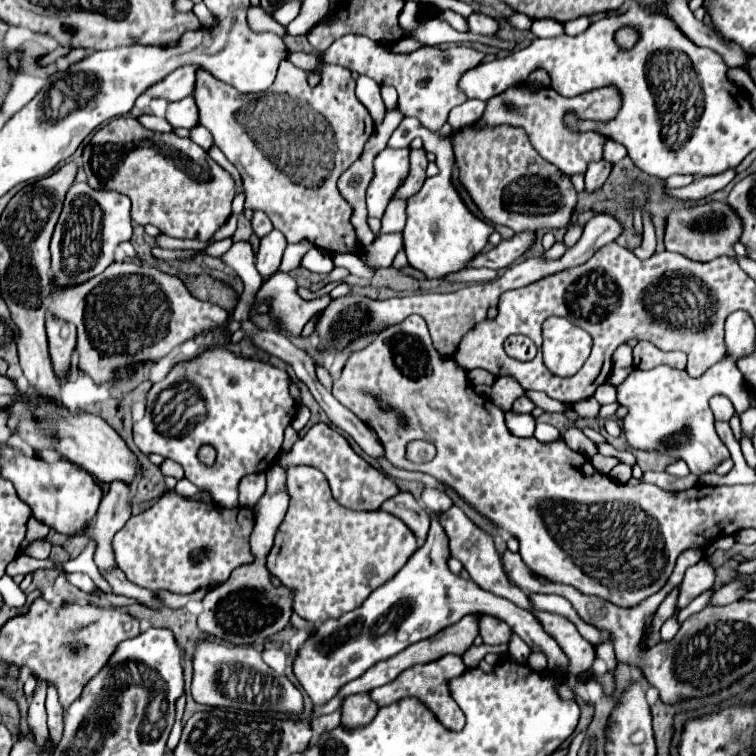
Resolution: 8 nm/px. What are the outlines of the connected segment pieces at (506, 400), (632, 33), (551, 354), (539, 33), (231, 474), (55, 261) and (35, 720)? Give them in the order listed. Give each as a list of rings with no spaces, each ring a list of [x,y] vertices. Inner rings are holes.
[[[501,376],[495,380],[493,384],[493,392],[491,392],[491,400],[501,408],[501,410],[509,410],[511,404],[521,398],[525,394],[525,390],[521,390],[521,386],[517,386],[517,380],[513,376]]]
[[[623,26],[623,28],[617,30],[615,38],[617,38],[617,44],[619,44],[623,50],[629,50],[629,48],[633,48],[633,46],[639,42],[639,32],[637,32],[637,28]]]
[[[549,316],[543,322],[543,362],[557,376],[573,376],[590,355],[592,338],[571,321]]]
[[[535,20],[531,26],[531,32],[537,38],[551,38],[551,36],[563,36],[565,28],[563,28],[563,24],[555,22],[555,20]]]
[[[227,348],[203,350],[199,356],[173,366],[169,376],[153,384],[147,396],[147,412],[141,422],[133,426],[133,440],[143,454],[157,452],[163,458],[171,458],[183,466],[185,478],[199,490],[207,492],[211,500],[225,508],[237,508],[237,484],[245,474],[265,472],[273,466],[281,452],[283,430],[295,416],[295,400],[289,396],[289,374],[267,362],[245,358]],[[203,444],[215,446],[219,462],[203,466],[197,460],[197,450]]]
[[[73,182],[51,240],[51,276],[57,284],[77,284],[101,274],[111,262],[119,242],[131,238],[131,202],[115,190],[95,190],[87,182]]]
[[[37,684],[37,690],[29,702],[29,714],[27,714],[27,722],[29,722],[29,730],[35,734],[35,742],[39,744],[39,748],[45,748],[47,742],[47,712],[45,712],[45,690],[47,684]]]

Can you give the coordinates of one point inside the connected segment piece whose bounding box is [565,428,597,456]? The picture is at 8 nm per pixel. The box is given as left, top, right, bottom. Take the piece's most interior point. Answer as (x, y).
(575, 438)

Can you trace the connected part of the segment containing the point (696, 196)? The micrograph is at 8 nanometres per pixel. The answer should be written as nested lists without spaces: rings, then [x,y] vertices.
[[[727,170],[727,172],[717,174],[717,176],[699,178],[699,180],[695,180],[693,184],[689,184],[685,188],[673,190],[671,194],[677,196],[677,198],[683,198],[683,200],[701,200],[701,198],[705,198],[705,196],[721,190],[723,186],[727,186],[733,178],[735,178],[735,170]]]

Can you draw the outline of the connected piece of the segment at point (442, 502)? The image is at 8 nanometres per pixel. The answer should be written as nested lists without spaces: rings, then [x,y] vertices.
[[[425,488],[423,490],[421,502],[423,502],[423,506],[427,508],[429,514],[447,512],[453,506],[453,500],[443,490],[433,490],[433,488]]]

